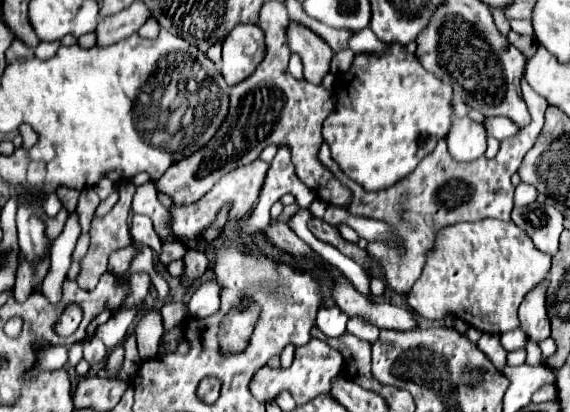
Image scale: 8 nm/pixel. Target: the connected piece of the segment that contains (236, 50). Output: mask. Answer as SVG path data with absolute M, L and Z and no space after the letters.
M239 24L223 40L221 74L229 86L245 80L265 56L263 32L257 24Z

